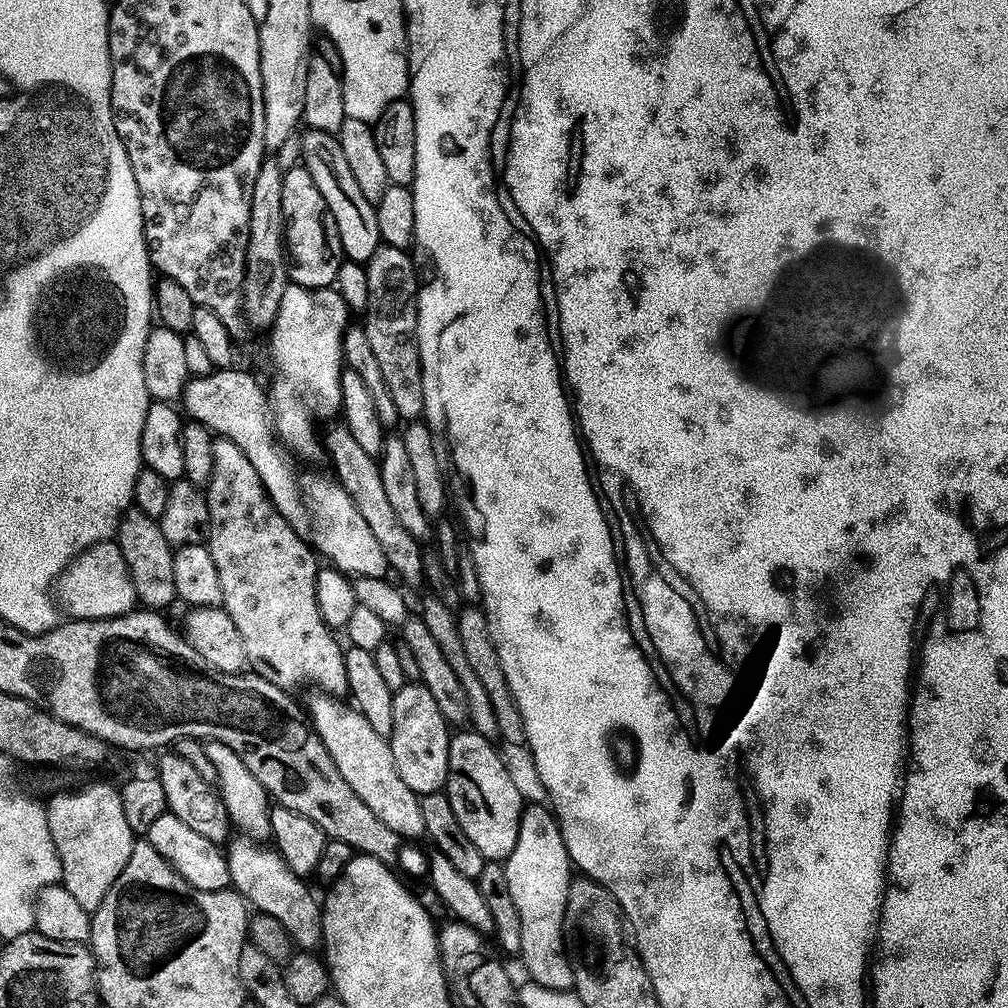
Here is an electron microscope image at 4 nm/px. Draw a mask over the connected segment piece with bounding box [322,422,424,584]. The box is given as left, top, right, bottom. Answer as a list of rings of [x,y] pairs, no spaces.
[[[336,422],[336,425],[329,430],[328,437],[326,435],[323,437],[322,444],[332,458],[336,470],[335,477],[346,490],[346,494],[350,494],[350,502],[358,506],[358,514],[366,518],[366,526],[370,526],[378,547],[382,549],[382,554],[386,554],[389,569],[393,573],[396,571],[408,584],[422,583],[424,556],[420,553],[421,541],[416,540],[414,534],[410,534],[402,527],[402,521],[396,517],[394,509],[391,508],[382,486],[382,474],[377,457],[362,451],[354,434],[350,434],[350,430],[340,422]]]

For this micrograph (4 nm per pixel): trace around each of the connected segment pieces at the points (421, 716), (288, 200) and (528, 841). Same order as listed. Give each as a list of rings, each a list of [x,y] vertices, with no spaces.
[[[405,682],[398,691],[393,692],[392,697],[394,698],[394,726],[390,743],[394,754],[394,766],[398,774],[402,774],[402,782],[406,782],[406,786],[410,786],[410,790],[417,794],[441,791],[448,783],[450,725],[442,718],[442,710],[438,710],[438,705],[434,702],[434,694],[430,694],[430,690],[426,690],[421,683]]]
[[[302,166],[285,172],[282,178],[282,214],[284,215],[284,246],[289,281],[303,288],[331,288],[345,259],[344,247],[338,238],[334,214],[326,206],[326,198],[314,186],[314,178]]]
[[[529,803],[520,815],[520,825],[518,826],[518,840],[514,850],[510,850],[508,859],[503,861],[506,870],[506,886],[510,886],[510,898],[514,898],[514,907],[518,910],[518,922],[522,922],[522,946],[520,947],[519,959],[524,959],[524,968],[529,972],[527,974],[534,983],[540,983],[550,990],[566,991],[573,987],[572,965],[568,963],[568,954],[564,946],[564,915],[566,914],[566,898],[568,897],[568,887],[574,879],[574,865],[568,858],[568,851],[564,845],[564,839],[560,833],[560,822],[555,815],[543,803]]]

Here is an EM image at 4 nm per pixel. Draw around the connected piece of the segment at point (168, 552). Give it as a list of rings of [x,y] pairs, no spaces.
[[[134,506],[129,508],[120,519],[114,543],[122,550],[122,558],[126,562],[126,570],[134,586],[134,594],[145,609],[165,610],[164,608],[170,607],[172,603],[177,603],[172,557],[174,546],[166,542],[166,534],[162,534],[162,526],[157,517],[142,514],[142,510]]]

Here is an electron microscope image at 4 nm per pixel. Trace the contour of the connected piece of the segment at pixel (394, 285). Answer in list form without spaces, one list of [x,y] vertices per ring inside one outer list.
[[[381,243],[366,262],[366,283],[370,285],[370,294],[368,308],[362,314],[362,327],[374,350],[374,358],[382,369],[382,379],[390,389],[390,398],[401,421],[421,419],[424,414],[424,391],[420,347],[416,341],[418,269],[413,257],[405,249]]]

